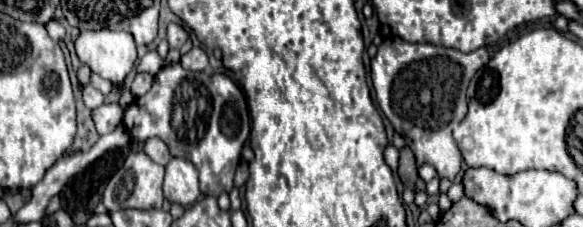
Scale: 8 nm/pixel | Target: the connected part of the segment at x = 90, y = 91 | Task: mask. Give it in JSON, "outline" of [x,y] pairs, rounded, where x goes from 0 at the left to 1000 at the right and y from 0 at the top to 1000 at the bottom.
{"outline":[[[154,370],[144,379],[141,432],[144,432],[144,458],[148,458],[151,476],[165,476],[165,467],[172,467],[172,458],[178,449],[178,414],[172,414],[172,405],[168,405],[161,379],[154,379]]]}

